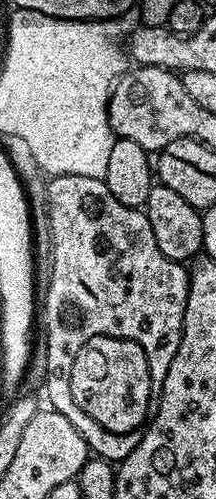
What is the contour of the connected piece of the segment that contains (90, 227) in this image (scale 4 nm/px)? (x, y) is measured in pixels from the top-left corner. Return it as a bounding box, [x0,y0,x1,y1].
[42,175,189,461]

